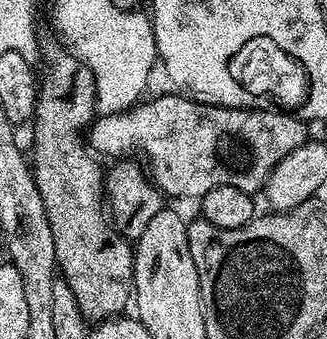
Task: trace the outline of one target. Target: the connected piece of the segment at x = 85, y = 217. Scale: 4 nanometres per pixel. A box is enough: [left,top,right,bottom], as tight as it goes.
[30,45,134,321]

